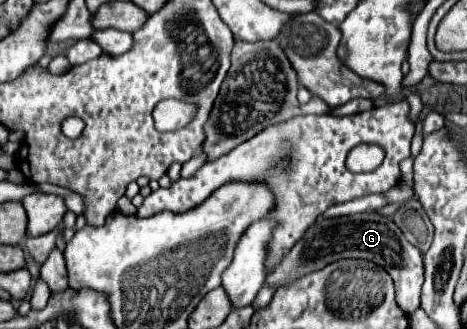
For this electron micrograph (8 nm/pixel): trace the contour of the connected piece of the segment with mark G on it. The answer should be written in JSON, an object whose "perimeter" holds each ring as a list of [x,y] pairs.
{"perimeter":[[[357,213],[347,217],[335,217],[335,219],[321,217],[319,221],[315,221],[315,225],[311,225],[311,229],[307,229],[301,241],[285,255],[279,269],[275,269],[275,273],[267,277],[267,285],[287,285],[299,279],[299,275],[319,271],[325,265],[339,259],[367,259],[381,265],[395,281],[399,307],[405,313],[413,313],[419,307],[419,295],[423,285],[421,251],[405,239],[405,235],[393,223],[393,219],[381,213]]]}

